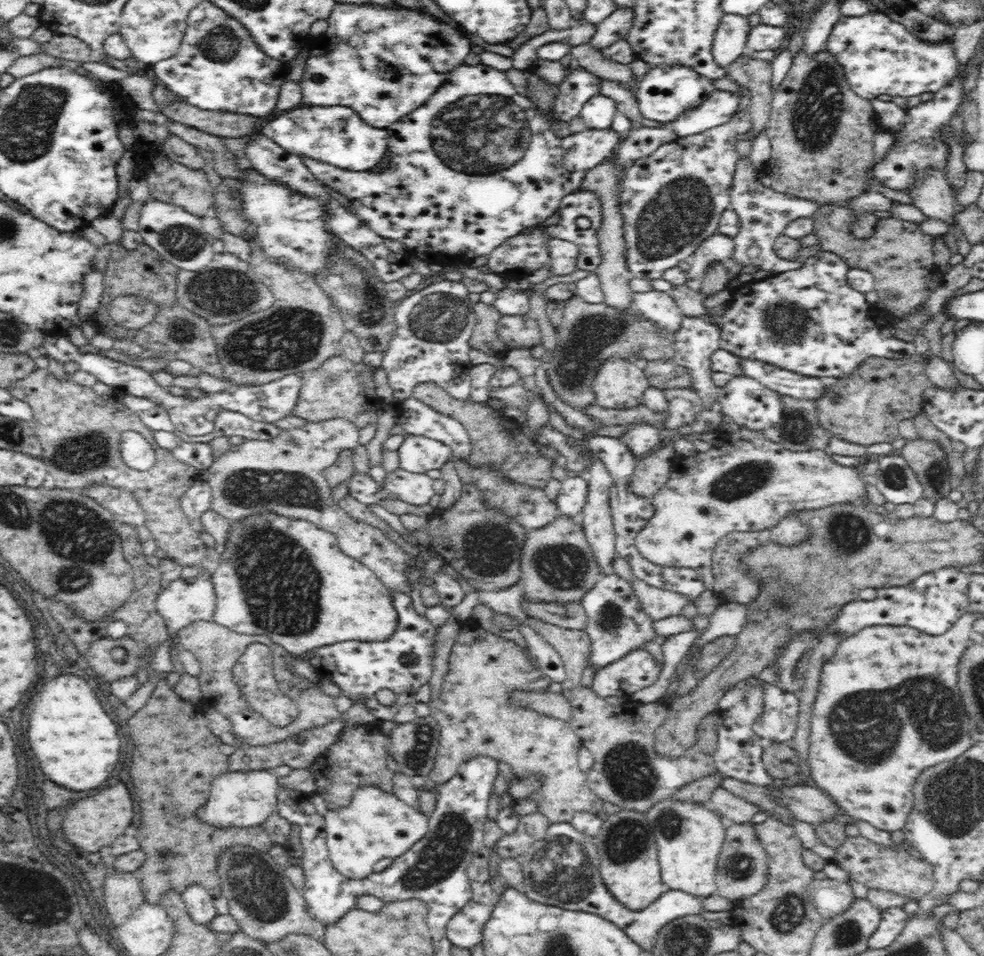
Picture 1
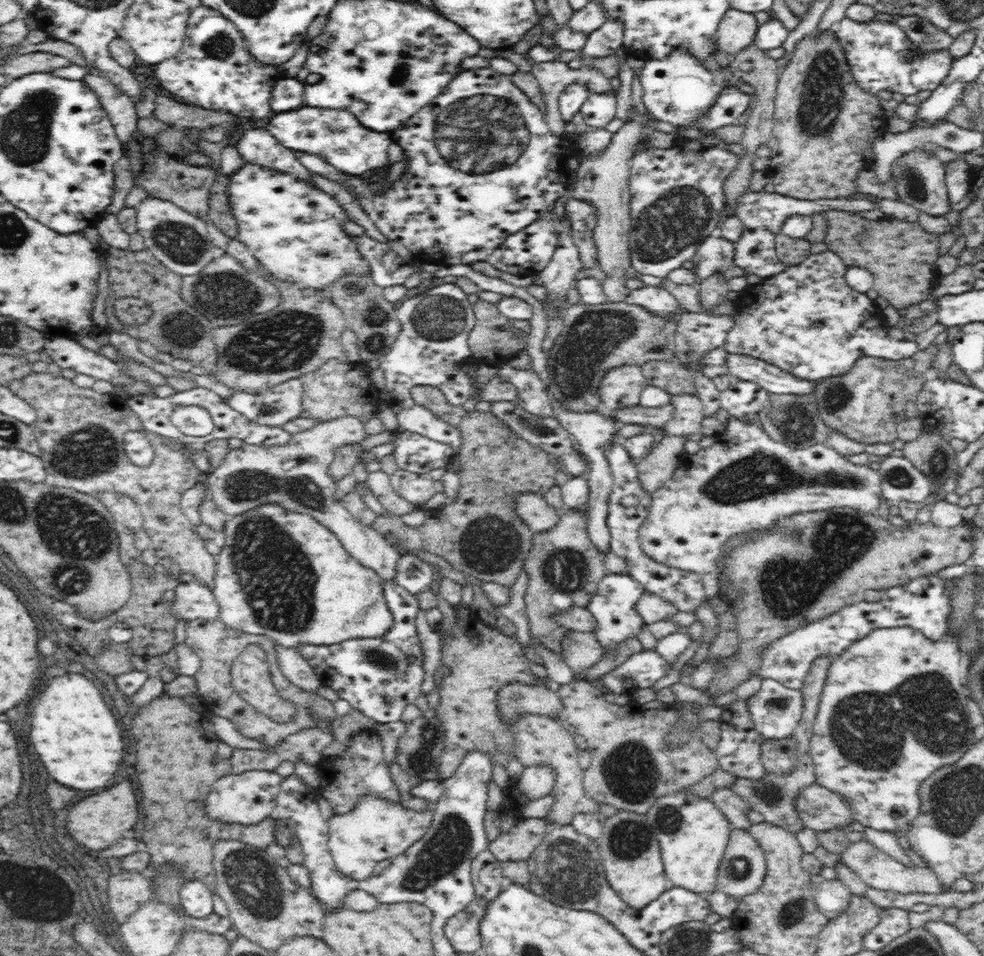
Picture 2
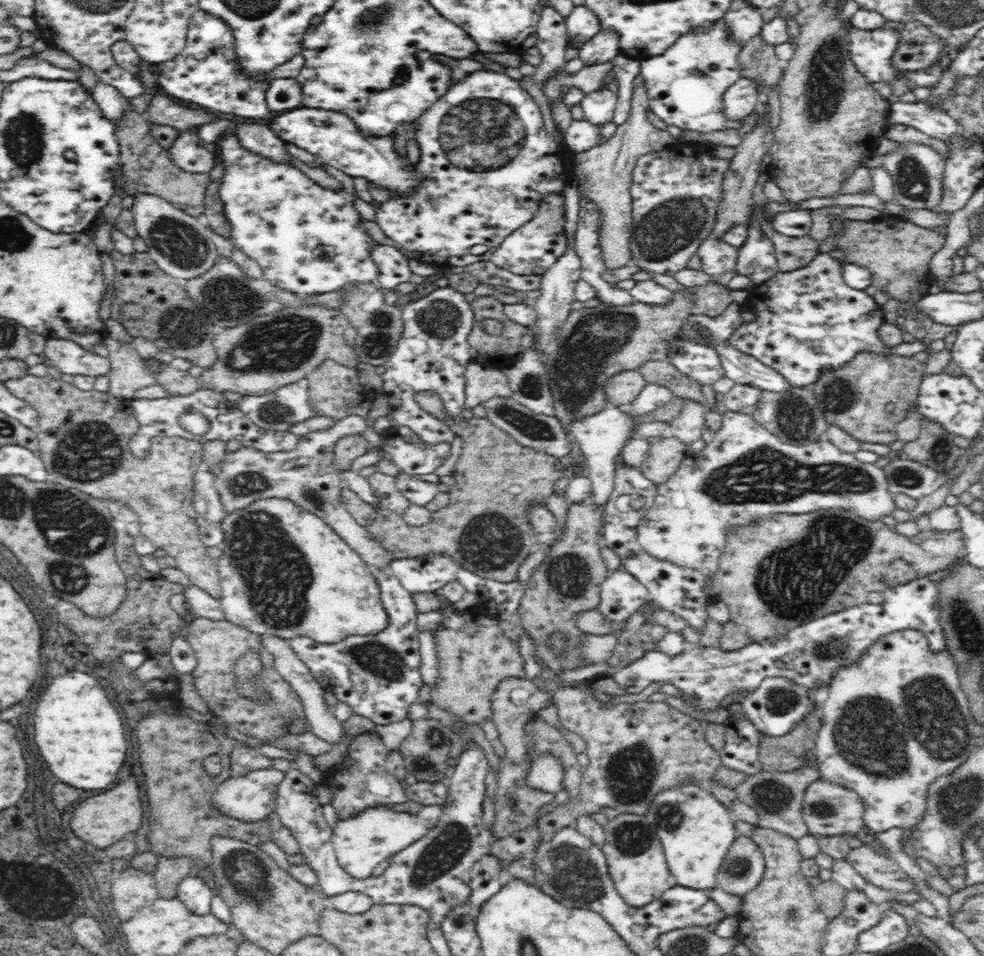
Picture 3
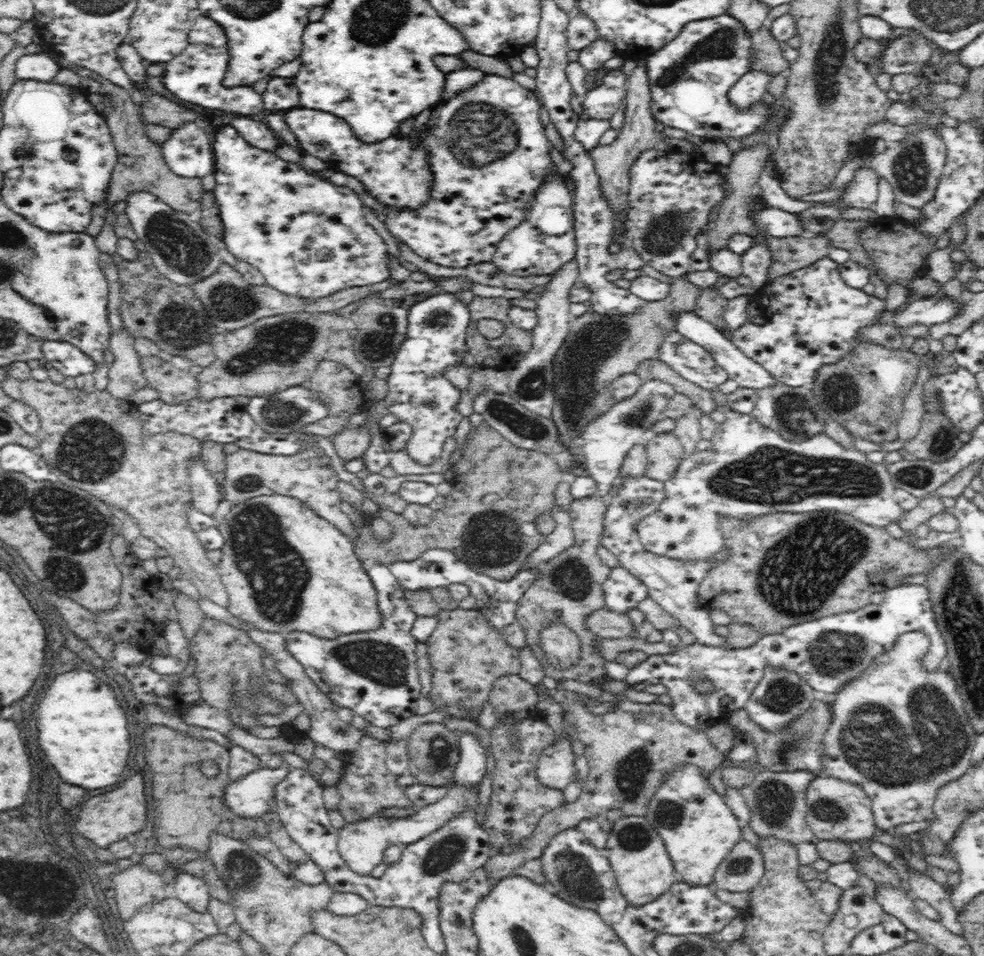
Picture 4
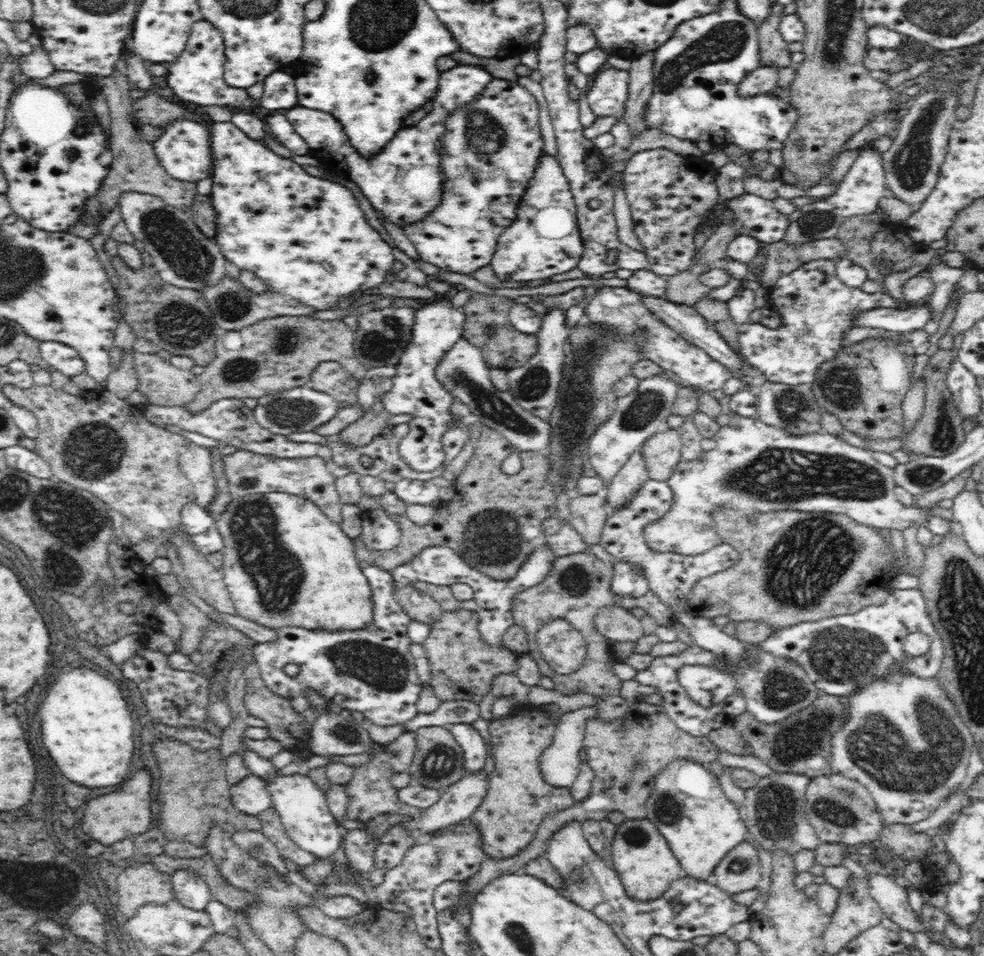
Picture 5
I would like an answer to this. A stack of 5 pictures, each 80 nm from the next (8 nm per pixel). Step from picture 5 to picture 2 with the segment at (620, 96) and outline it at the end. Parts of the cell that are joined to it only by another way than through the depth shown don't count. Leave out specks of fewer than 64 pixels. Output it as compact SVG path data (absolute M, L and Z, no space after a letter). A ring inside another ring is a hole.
M591 93L579 112L589 129L606 129L609 122L616 118L616 106L616 93Z

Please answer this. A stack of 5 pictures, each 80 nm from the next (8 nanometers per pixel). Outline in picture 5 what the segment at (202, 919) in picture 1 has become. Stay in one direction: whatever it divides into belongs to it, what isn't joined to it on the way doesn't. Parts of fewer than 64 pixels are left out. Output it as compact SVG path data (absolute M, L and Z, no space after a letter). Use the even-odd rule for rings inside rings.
M183 869L171 875L173 894L187 908L205 911L213 900L209 886L204 878L194 871Z

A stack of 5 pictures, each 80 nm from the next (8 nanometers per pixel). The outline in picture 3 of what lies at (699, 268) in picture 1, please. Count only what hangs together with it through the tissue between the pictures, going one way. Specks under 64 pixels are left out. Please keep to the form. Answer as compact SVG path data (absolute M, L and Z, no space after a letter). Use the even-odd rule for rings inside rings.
M708 238L700 243L697 254L702 261L702 272L710 275L724 274L735 270L738 247L726 243L722 238Z

